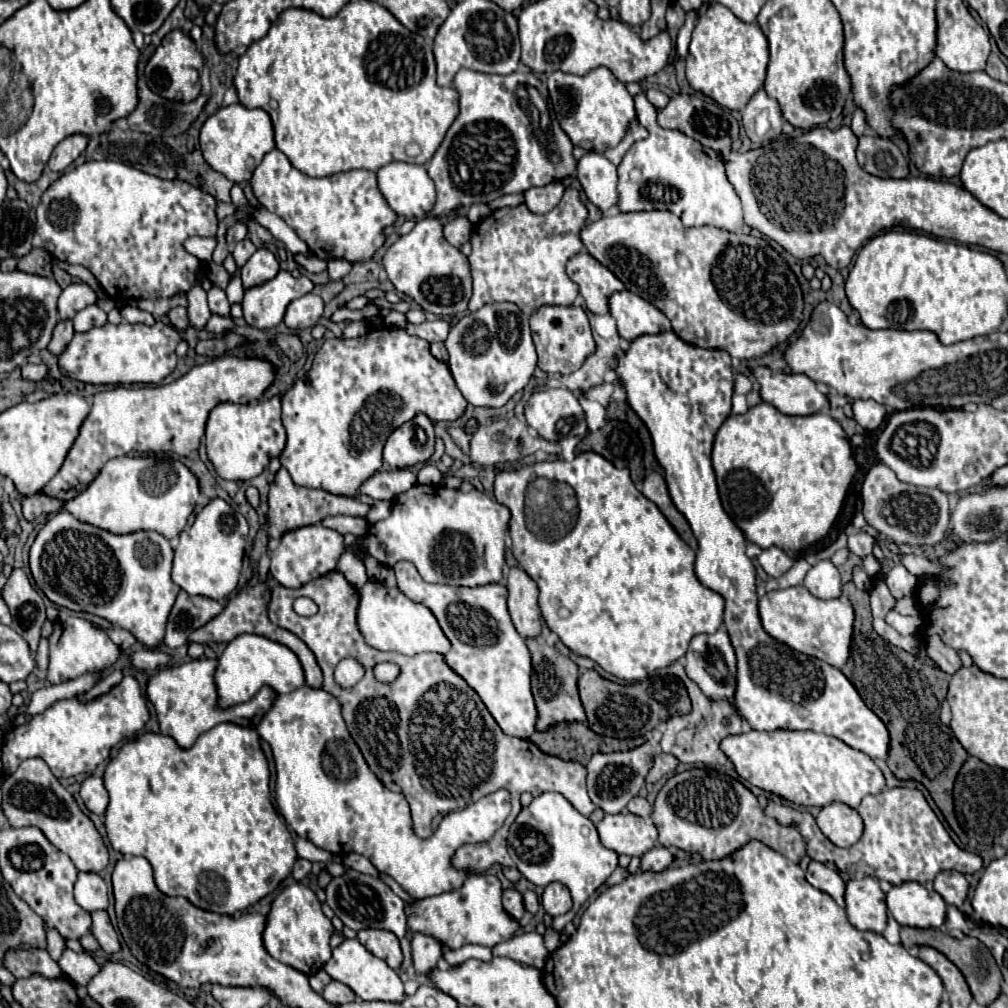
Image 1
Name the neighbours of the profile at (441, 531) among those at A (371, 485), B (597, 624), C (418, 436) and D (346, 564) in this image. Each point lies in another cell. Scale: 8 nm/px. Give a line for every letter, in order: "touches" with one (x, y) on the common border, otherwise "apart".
A: touches (404, 491)
B: touches (510, 515)
C: apart
D: touches (355, 554)

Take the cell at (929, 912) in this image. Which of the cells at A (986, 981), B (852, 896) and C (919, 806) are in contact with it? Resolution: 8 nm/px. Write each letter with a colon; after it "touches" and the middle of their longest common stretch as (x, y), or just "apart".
A: touches (921, 928)
B: touches (886, 904)
C: touches (910, 881)

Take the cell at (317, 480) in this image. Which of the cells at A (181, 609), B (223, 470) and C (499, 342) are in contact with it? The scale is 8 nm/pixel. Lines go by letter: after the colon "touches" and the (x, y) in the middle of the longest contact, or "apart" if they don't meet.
A: apart
B: touches (283, 427)
C: touches (455, 384)

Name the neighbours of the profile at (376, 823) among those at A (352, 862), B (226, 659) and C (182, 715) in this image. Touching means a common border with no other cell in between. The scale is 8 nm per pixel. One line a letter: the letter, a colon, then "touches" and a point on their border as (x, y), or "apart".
A: touches (365, 857)
B: touches (290, 691)
C: touches (266, 711)

